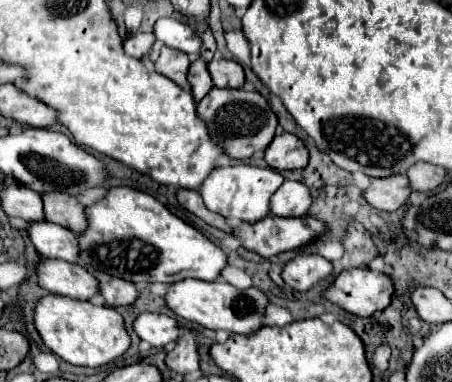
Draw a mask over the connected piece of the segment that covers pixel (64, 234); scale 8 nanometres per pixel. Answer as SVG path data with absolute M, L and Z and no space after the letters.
M46 220L28 224L28 238L36 246L40 256L60 258L66 262L78 262L78 242L76 234L60 224Z

